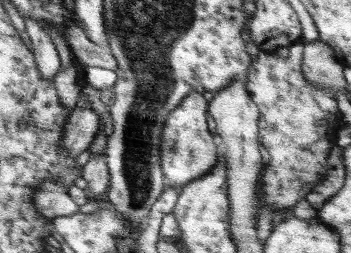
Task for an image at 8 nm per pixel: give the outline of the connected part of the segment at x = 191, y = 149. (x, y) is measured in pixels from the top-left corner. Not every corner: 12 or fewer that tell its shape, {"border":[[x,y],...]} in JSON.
{"border":[[190,93],[160,132],[160,167],[181,189],[210,173],[221,148],[203,94]]}

